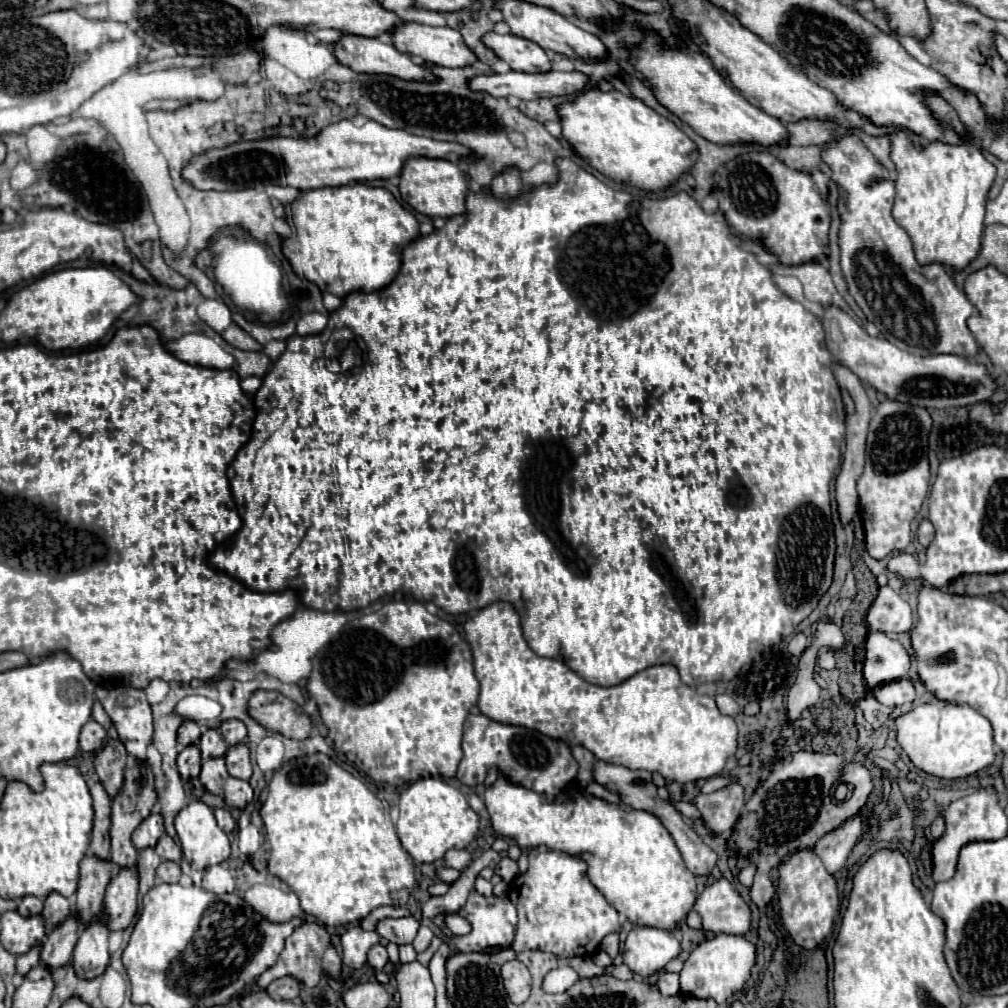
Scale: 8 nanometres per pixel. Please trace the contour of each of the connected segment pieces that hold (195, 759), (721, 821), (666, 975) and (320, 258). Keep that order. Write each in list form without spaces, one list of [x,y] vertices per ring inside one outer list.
[[[186,746],[180,754],[178,754],[178,772],[180,776],[186,778],[196,778],[200,774],[200,762],[202,756],[198,752],[198,746]]]
[[[732,782],[718,792],[702,794],[694,798],[704,824],[716,834],[726,834],[734,826],[740,810],[744,806],[744,790],[740,784]]]
[[[662,972],[658,976],[656,988],[662,992],[662,996],[676,996],[680,992],[680,984],[678,984],[678,974],[670,974],[670,972]]]
[[[366,184],[300,192],[294,202],[284,206],[284,218],[290,226],[294,224],[292,234],[282,240],[282,252],[290,260],[294,272],[314,282],[322,292],[330,292],[340,298],[356,290],[376,292],[388,286],[400,268],[400,254],[396,252],[418,236],[416,218],[398,204],[392,192]]]

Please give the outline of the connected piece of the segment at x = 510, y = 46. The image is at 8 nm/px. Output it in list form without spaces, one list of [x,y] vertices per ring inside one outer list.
[[[488,32],[482,36],[482,42],[486,48],[490,48],[500,60],[508,62],[512,70],[520,72],[548,72],[552,66],[552,60],[548,54],[534,42],[518,38],[514,34],[496,34]]]

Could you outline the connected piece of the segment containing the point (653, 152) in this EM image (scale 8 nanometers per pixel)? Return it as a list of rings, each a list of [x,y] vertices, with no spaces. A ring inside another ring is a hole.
[[[590,88],[558,108],[562,136],[574,152],[588,160],[592,168],[640,190],[662,190],[670,186],[696,160],[696,144],[668,118],[648,108],[642,100],[618,90],[604,92]]]

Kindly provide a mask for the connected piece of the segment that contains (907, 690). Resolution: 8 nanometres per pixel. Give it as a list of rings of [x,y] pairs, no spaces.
[[[900,678],[900,680],[890,680],[890,682],[874,686],[872,694],[880,704],[894,708],[894,706],[914,702],[916,690],[914,690],[914,682],[910,678]]]

